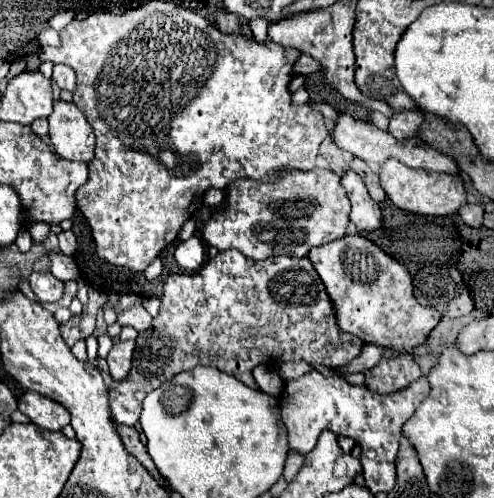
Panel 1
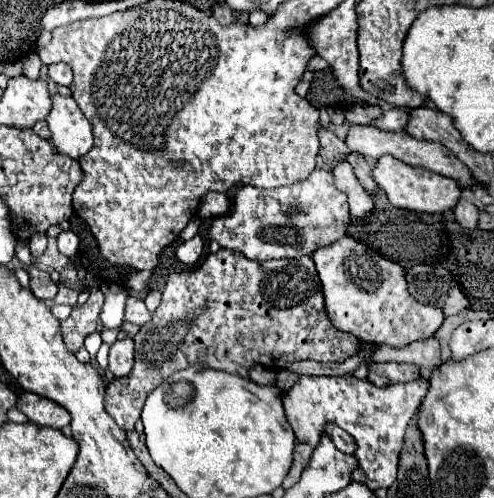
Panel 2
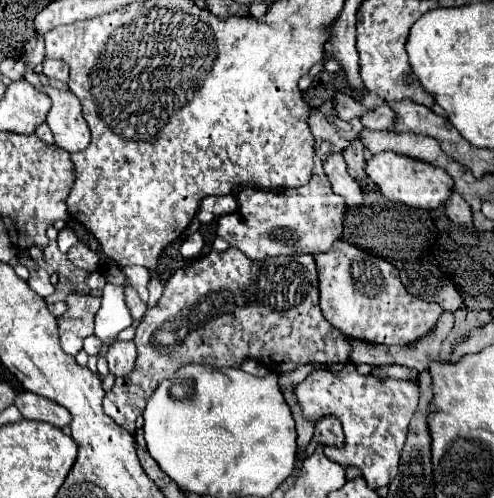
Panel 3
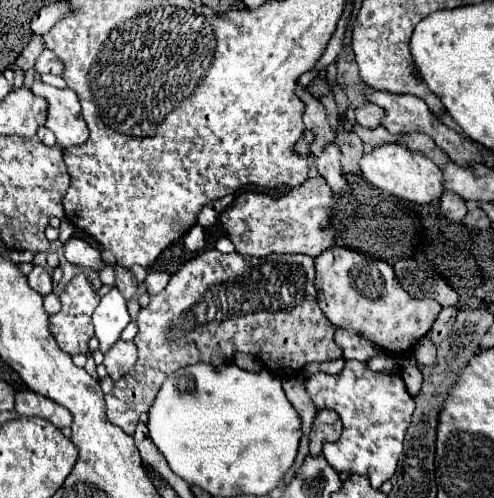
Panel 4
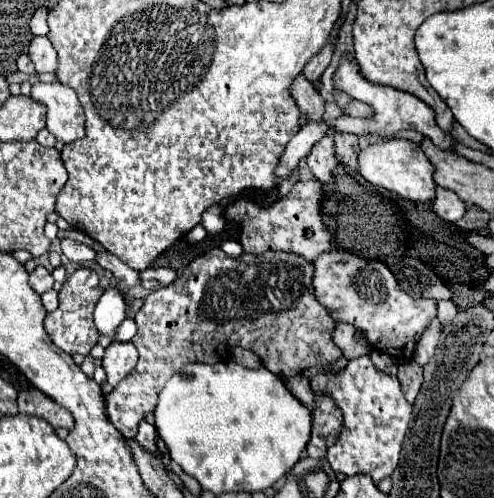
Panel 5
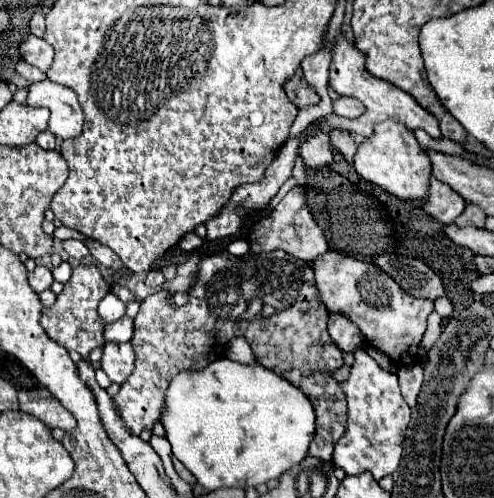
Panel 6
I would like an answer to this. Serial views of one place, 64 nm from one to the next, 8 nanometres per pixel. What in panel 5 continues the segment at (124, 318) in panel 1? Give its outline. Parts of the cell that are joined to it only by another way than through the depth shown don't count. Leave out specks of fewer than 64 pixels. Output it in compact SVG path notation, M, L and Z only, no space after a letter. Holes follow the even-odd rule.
M98 254L98 264L102 266L102 268L108 268L114 276L116 276L116 286L118 286L118 290L122 292L122 294L128 294L128 290L130 288L134 288L136 286L136 282L138 282L138 272L136 270L132 270L130 266L126 266L122 260L118 260L116 256L112 256L112 254Z

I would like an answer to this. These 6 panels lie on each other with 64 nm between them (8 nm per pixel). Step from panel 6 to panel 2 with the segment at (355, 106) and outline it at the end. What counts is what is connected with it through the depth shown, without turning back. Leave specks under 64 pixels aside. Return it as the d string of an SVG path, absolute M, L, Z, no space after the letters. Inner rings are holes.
M388 108L374 122L374 126L378 126L380 130L386 130L386 132L404 132L408 120L410 120L410 112L406 108Z

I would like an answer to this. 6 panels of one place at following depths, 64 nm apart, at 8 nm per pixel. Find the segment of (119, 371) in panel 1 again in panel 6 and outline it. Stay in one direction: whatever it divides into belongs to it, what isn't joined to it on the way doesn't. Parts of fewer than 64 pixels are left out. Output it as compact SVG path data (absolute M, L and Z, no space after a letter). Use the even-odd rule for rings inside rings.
M130 342L124 344L106 344L104 346L104 356L100 360L102 370L108 374L108 378L116 384L122 384L126 376L132 372L136 362L136 354Z

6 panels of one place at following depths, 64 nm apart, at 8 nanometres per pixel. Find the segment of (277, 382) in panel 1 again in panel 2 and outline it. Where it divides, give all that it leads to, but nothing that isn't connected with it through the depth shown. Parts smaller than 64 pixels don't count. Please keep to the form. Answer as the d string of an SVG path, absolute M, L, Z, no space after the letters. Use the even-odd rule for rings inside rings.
M254 366L250 372L250 378L256 380L256 384L266 384L266 386L276 386L276 374L266 368L266 366Z

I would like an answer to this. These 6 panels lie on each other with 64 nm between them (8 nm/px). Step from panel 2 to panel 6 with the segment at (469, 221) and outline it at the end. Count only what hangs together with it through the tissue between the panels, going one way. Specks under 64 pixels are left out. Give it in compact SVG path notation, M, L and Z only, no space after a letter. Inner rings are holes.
M432 178L430 196L424 204L424 210L432 218L440 220L442 224L452 224L462 214L464 206L466 206L466 202L452 188L448 188L446 184Z

